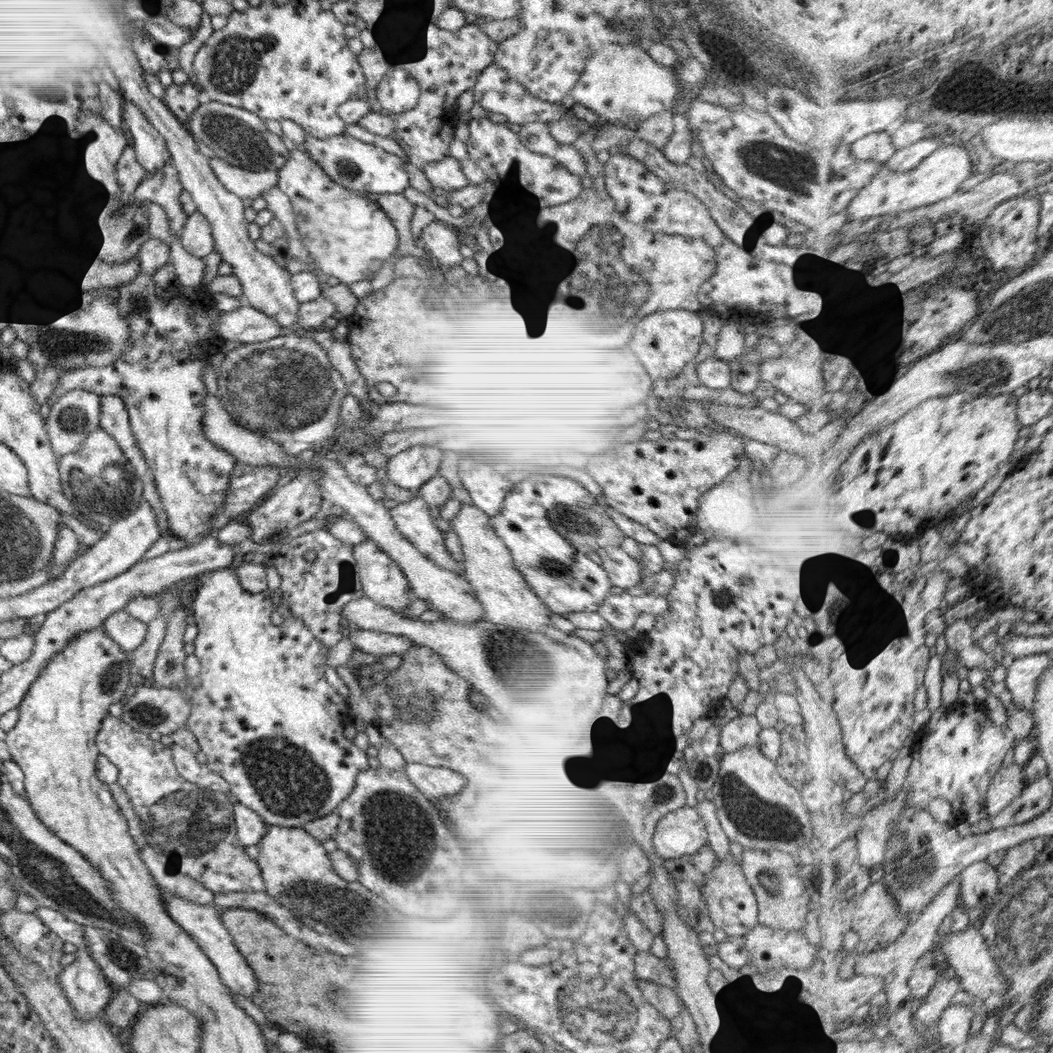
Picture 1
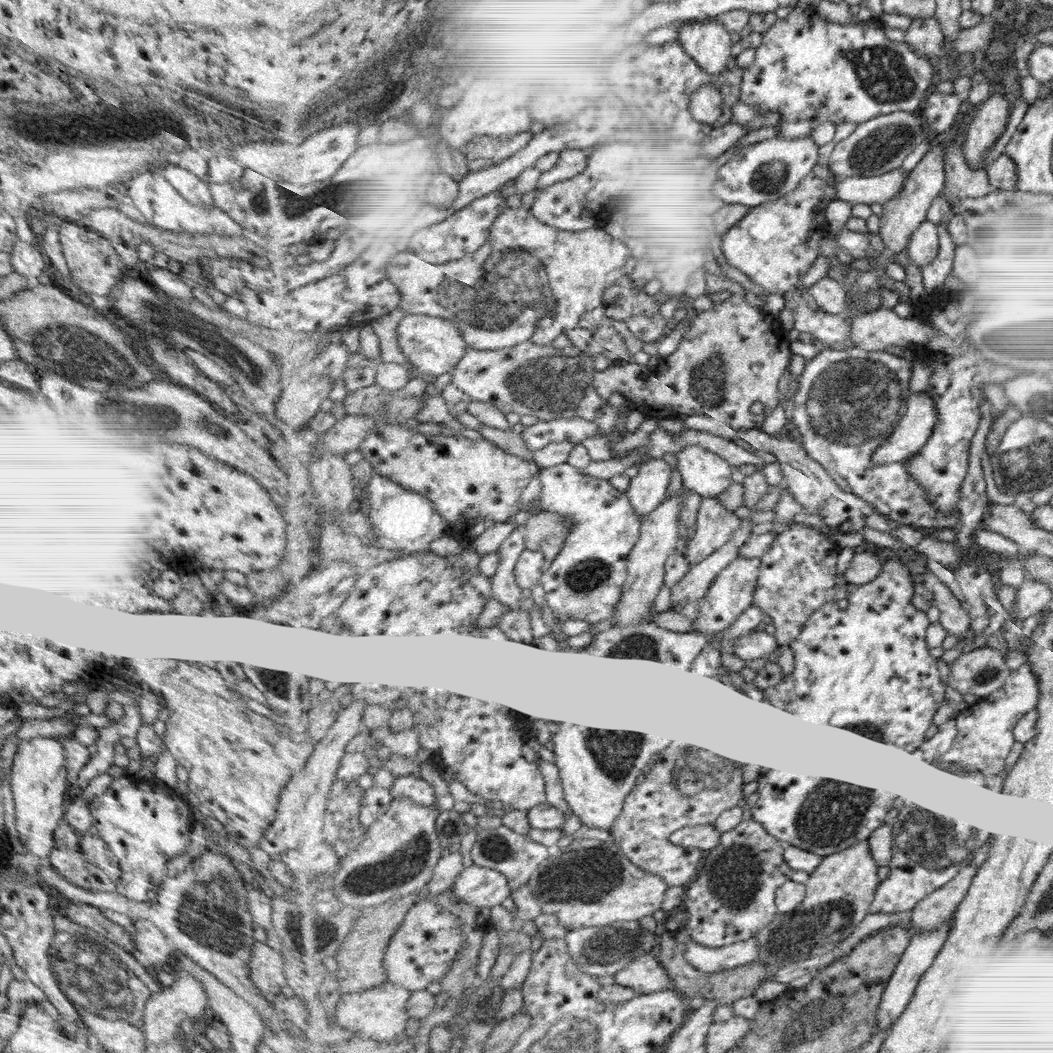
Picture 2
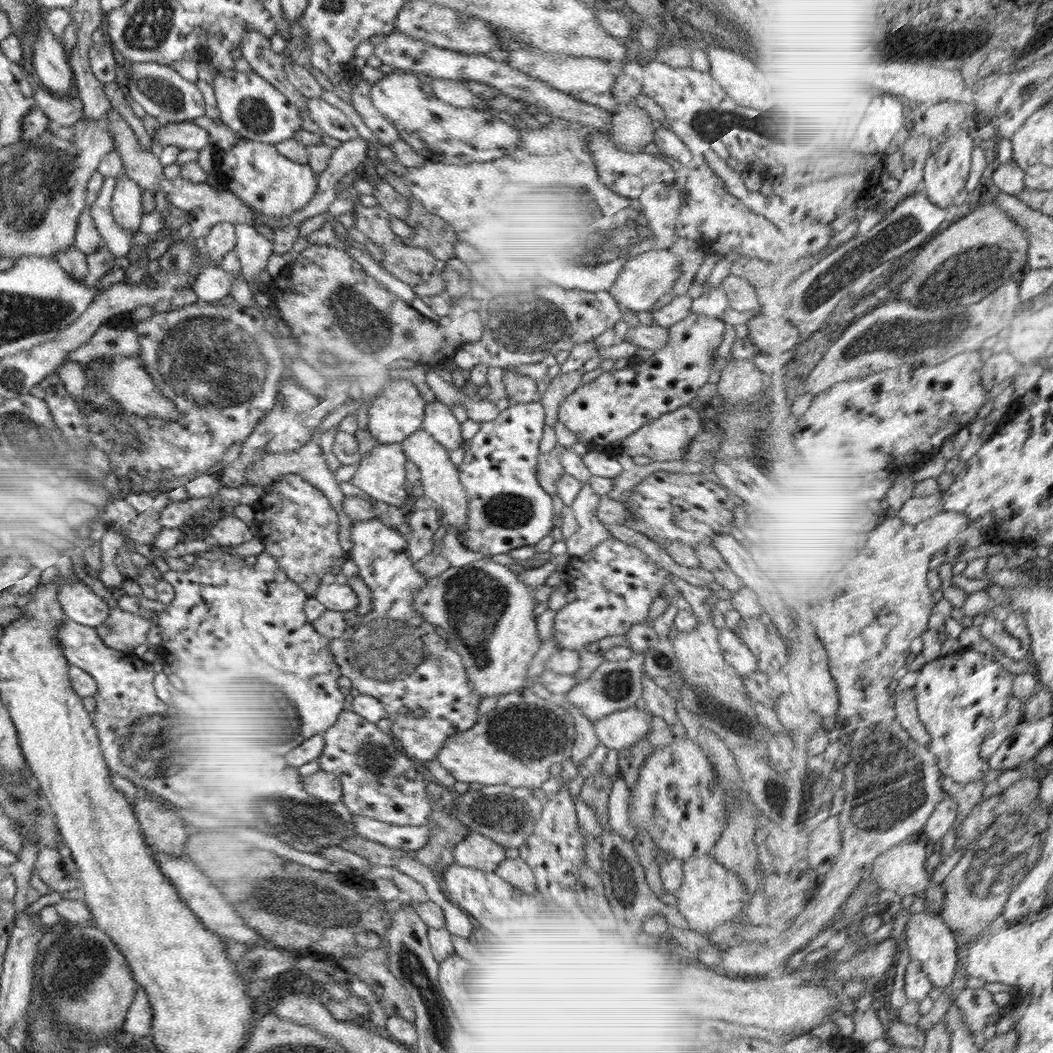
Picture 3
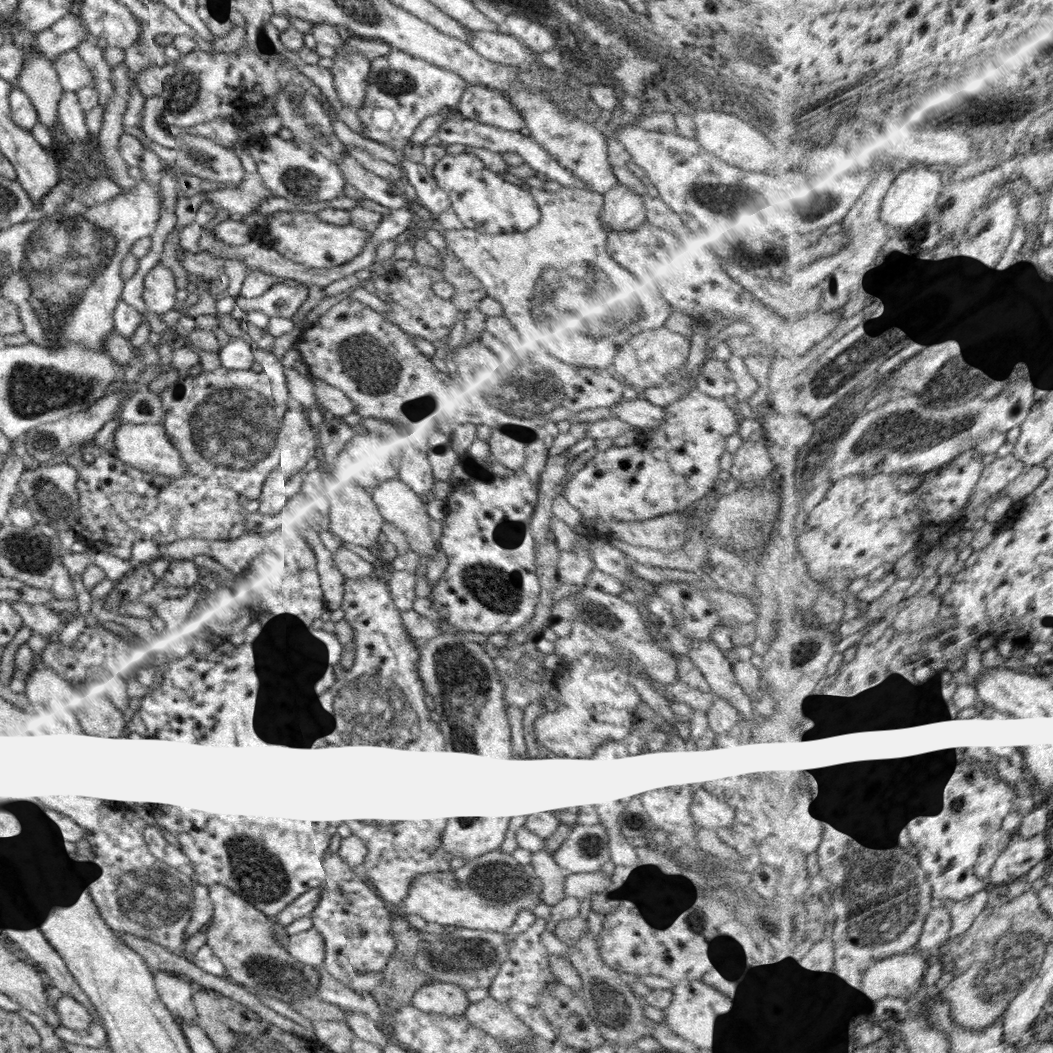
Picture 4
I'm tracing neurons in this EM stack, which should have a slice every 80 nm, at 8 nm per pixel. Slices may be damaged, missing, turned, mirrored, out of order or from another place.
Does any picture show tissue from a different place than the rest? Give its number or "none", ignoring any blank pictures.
none

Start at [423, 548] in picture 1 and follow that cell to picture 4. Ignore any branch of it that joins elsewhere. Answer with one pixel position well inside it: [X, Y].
[354, 518]

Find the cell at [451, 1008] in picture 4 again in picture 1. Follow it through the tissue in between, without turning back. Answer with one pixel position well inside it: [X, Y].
[518, 934]

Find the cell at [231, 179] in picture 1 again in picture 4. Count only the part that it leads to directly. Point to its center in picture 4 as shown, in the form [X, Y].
[244, 201]

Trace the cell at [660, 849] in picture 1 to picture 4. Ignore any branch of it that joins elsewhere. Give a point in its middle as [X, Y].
[577, 885]

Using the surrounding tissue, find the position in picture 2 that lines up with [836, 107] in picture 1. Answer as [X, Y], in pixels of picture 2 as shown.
[283, 147]

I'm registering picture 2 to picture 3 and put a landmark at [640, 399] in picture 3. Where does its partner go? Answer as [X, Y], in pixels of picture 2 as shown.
[431, 470]

